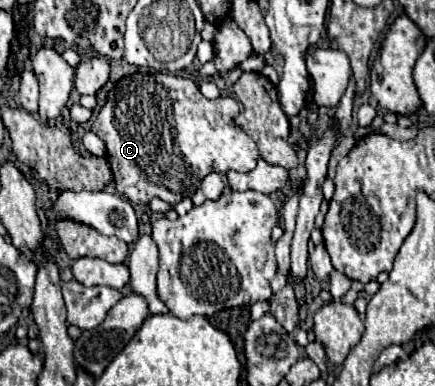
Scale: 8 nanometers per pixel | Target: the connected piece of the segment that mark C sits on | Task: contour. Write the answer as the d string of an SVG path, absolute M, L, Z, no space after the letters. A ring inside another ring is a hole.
M136 72L132 76L124 76L116 82L116 86L108 92L108 98L106 98L106 104L100 108L98 116L94 118L94 124L92 124L92 132L98 134L102 140L104 140L104 146L106 146L106 156L108 156L108 162L110 162L110 168L112 168L112 174L114 174L114 182L116 182L116 192L126 196L132 204L138 204L138 206L148 206L152 198L162 198L166 202L180 202L182 198L190 198L204 176L208 176L210 172L218 172L218 174L226 174L230 170L238 170L238 172L248 172L256 166L260 154L258 154L258 148L256 148L256 142L242 130L234 124L234 116L238 116L240 112L240 104L230 98L230 96L218 96L214 100L208 100L202 96L202 92L198 90L198 86L190 80L190 78L182 78L182 76L174 76L174 74L164 74L164 72ZM144 100L150 100L154 104L148 104L148 106L154 106L154 110L150 110L150 118L144 120ZM166 124L176 124L176 138L174 138L174 144L168 144L166 146Z

